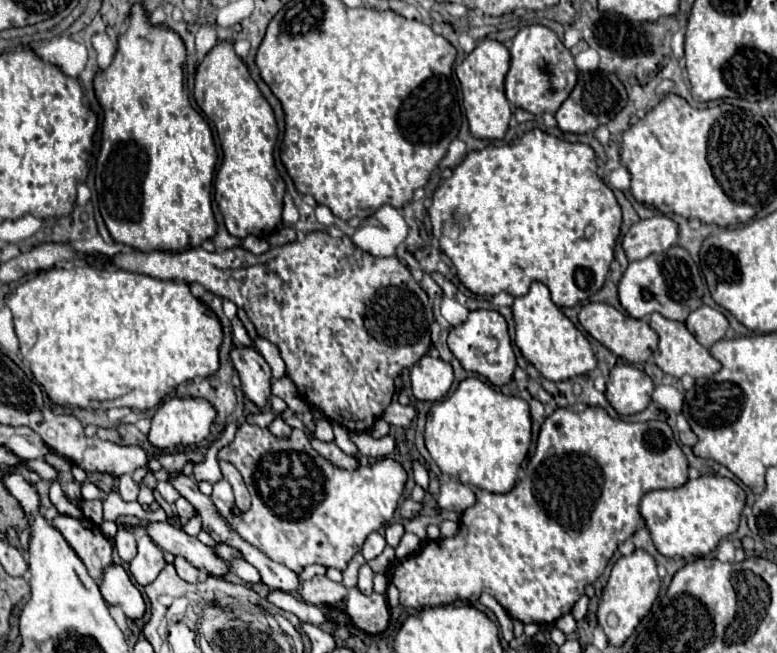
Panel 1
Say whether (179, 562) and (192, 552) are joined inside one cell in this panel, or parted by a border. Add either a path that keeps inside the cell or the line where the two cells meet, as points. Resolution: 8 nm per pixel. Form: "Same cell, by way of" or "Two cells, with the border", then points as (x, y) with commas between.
Two cells, with the border (176, 557), (183, 556), (189, 564), (199, 568), (199, 570), (205, 570), (210, 575)

